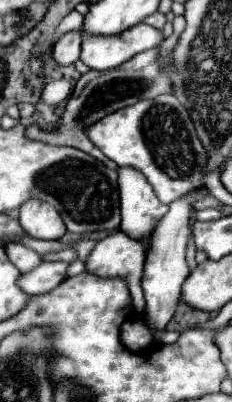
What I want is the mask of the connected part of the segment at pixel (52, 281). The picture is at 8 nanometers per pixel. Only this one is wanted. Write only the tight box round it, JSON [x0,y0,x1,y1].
[18,261,68,295]

